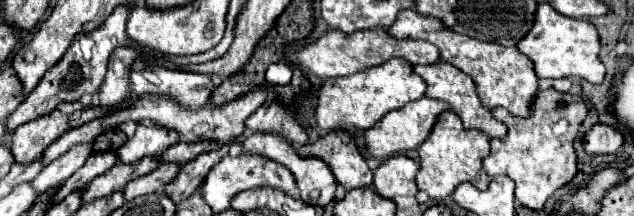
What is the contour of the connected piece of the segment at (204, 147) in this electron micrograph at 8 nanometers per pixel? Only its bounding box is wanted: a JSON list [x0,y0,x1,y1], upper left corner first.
[162,141,210,163]

